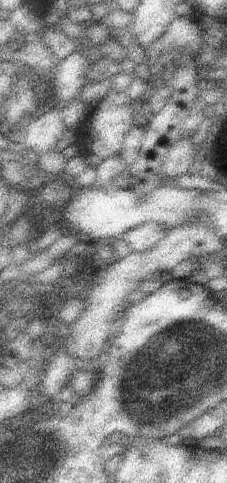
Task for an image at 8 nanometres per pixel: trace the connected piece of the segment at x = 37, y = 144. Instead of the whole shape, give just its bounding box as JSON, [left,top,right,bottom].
[23,110,67,155]

